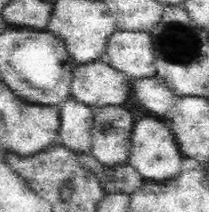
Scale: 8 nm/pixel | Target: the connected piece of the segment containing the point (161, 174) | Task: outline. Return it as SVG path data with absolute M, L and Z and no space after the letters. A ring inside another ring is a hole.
M134 118L131 128L130 153L128 165L130 165L139 176L146 182L160 182L164 179L170 179L173 175L180 172L181 152L171 129L157 118Z

